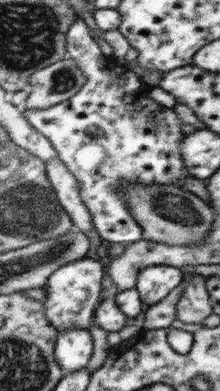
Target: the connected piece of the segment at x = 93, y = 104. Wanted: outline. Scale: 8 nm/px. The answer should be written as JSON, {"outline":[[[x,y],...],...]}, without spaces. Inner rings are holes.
{"outline":[[[80,16],[67,30],[66,53],[67,57],[74,59],[78,64],[78,69],[86,77],[87,84],[76,93],[76,96],[60,105],[42,109],[25,108],[22,115],[31,127],[47,137],[58,153],[58,158],[77,179],[80,197],[88,208],[93,226],[103,242],[132,244],[143,239],[142,228],[131,216],[123,196],[117,192],[128,184],[162,184],[185,189],[180,179],[192,175],[189,175],[182,160],[182,143],[187,136],[180,128],[182,120],[176,116],[173,108],[156,103],[149,96],[152,87],[144,84],[132,70],[125,68],[116,56],[102,54],[90,34],[90,29]]]}

